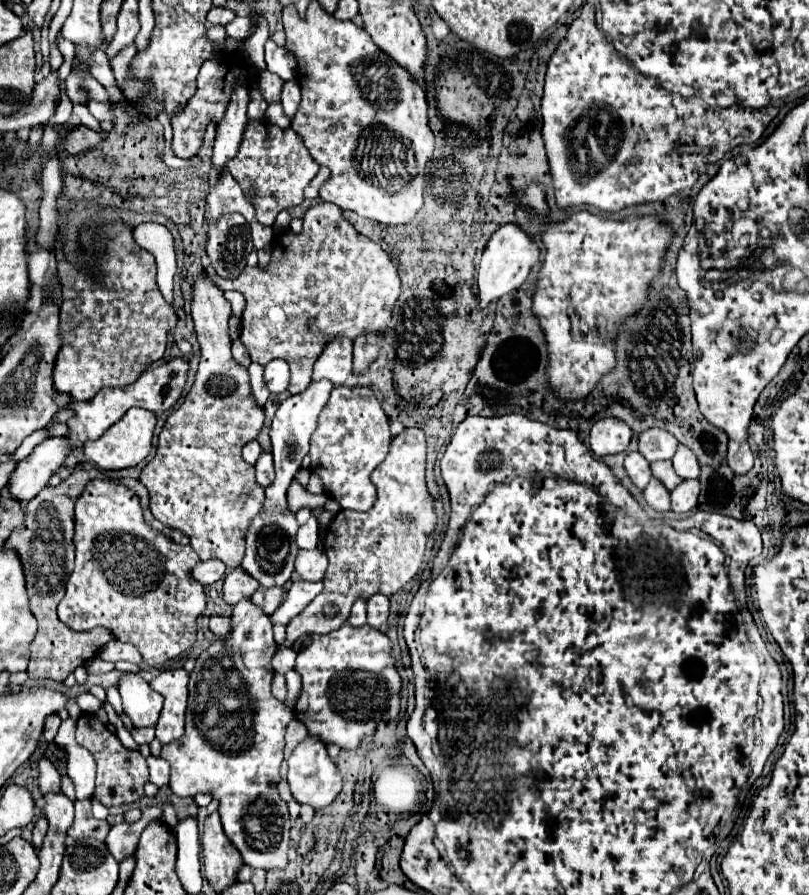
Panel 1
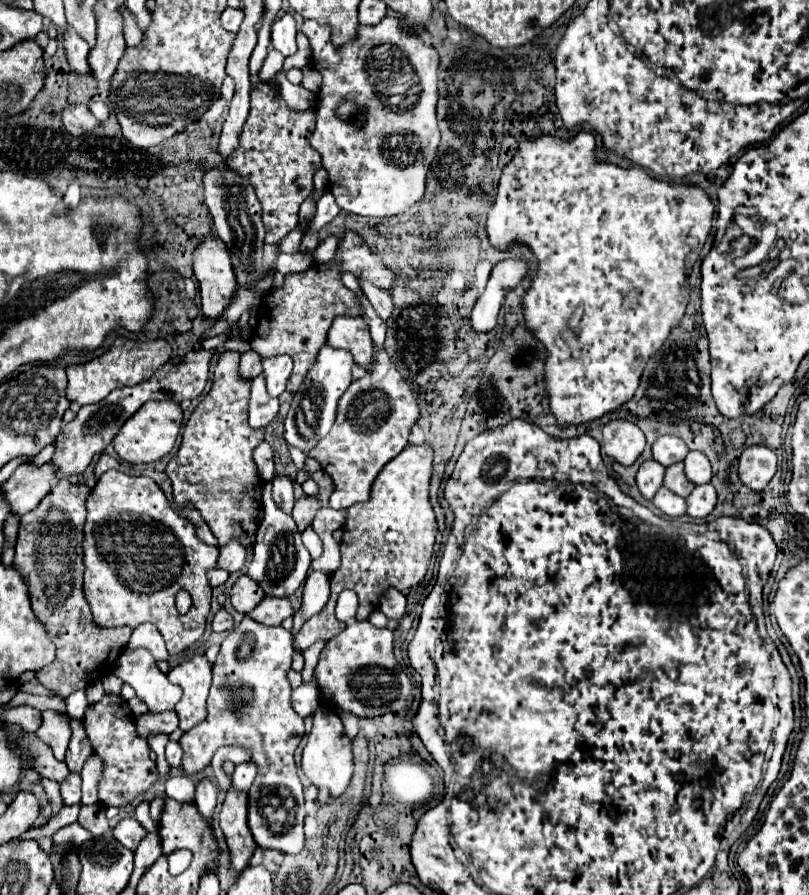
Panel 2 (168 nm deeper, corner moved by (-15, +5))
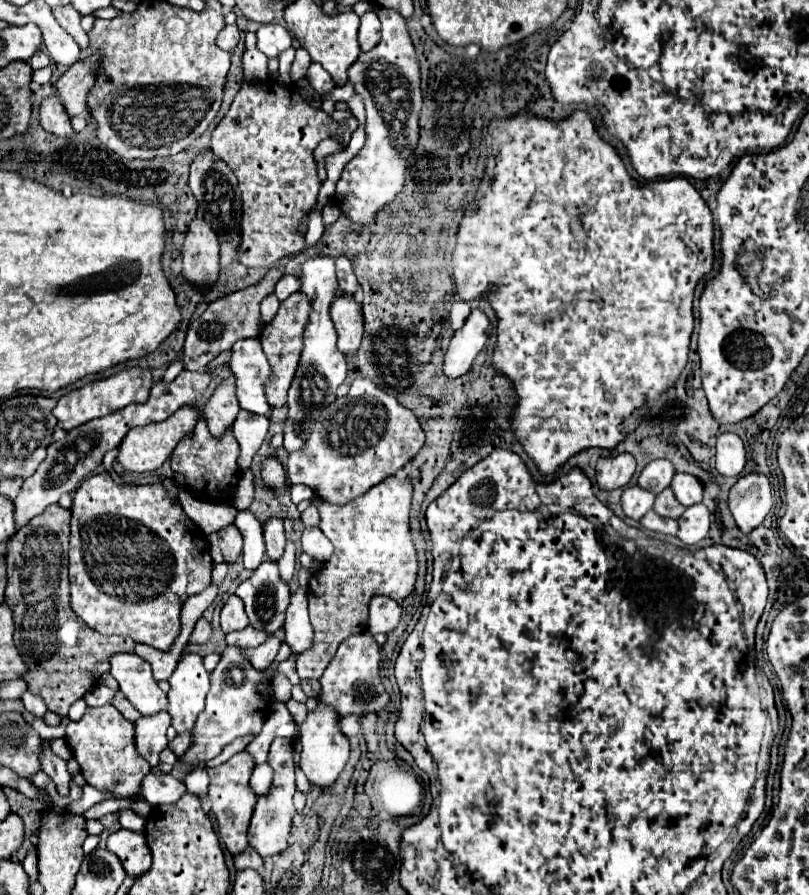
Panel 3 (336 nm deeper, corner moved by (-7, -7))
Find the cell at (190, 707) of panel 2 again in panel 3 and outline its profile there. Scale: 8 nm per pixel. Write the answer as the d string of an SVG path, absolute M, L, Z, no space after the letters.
M182 656L168 682L168 714L172 716L172 726L176 732L186 732L194 728L198 714L204 710L204 698L210 688L210 678L202 664L202 656Z

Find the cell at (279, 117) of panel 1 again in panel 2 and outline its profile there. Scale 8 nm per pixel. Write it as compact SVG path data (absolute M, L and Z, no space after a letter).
M278 74L280 80L280 96L286 100L288 108L292 108L294 112L306 112L308 108L312 108L312 104L316 102L316 94L306 90L304 86L294 86L286 80L284 74Z

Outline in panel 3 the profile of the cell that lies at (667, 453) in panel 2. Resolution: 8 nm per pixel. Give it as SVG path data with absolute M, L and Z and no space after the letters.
M652 460L638 476L638 486L650 490L652 494L660 494L670 486L674 476L674 468L668 460Z

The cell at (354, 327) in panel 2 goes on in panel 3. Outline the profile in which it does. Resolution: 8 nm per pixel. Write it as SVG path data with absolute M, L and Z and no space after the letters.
M350 294L336 296L330 308L330 316L338 330L340 352L346 356L354 354L362 342L362 332L364 332L364 318L362 318L360 302Z

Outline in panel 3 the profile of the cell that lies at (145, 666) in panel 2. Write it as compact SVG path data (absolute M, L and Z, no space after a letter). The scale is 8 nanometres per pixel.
M120 652L110 660L110 674L118 680L128 702L144 716L166 710L168 700L152 676L152 668L136 654Z

